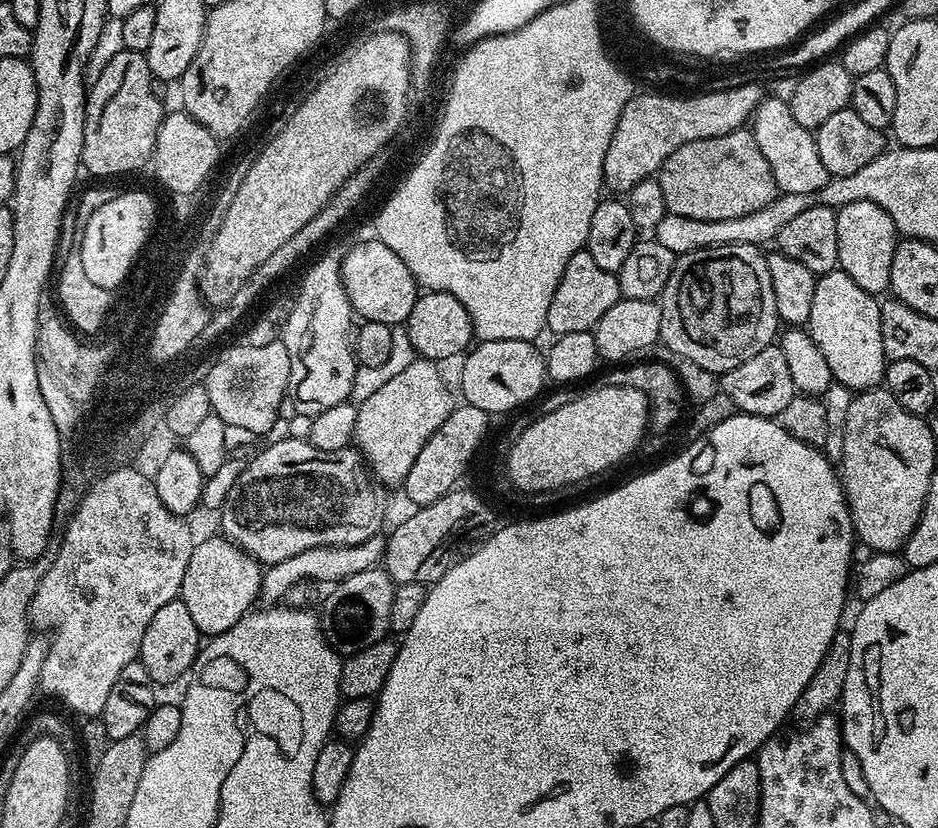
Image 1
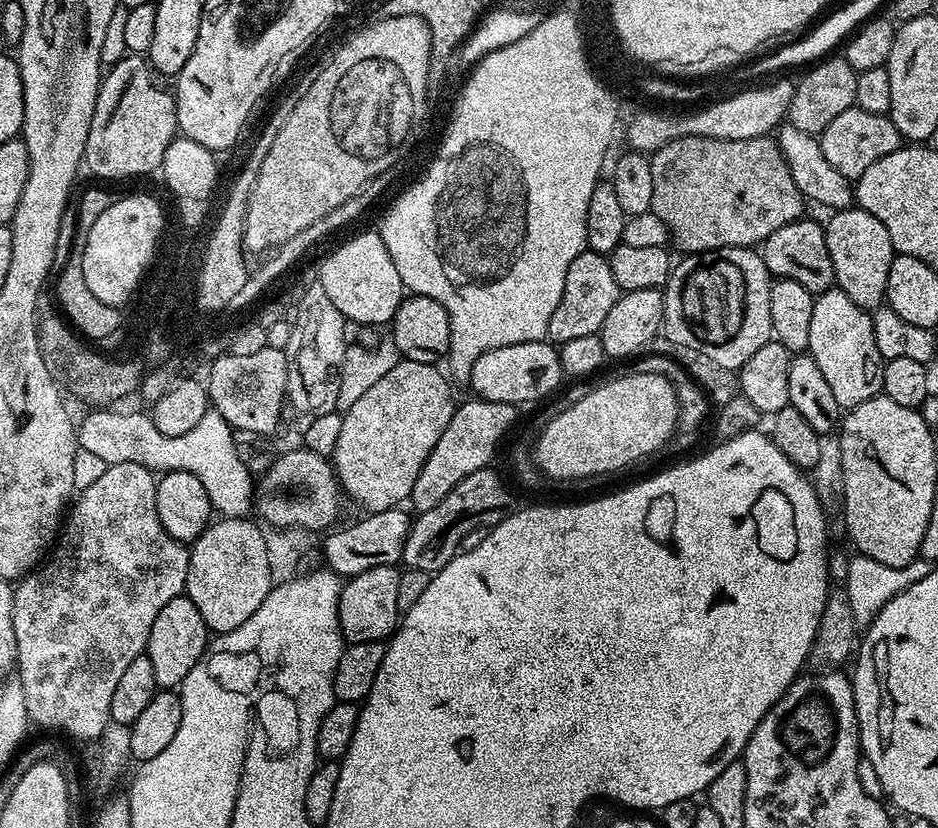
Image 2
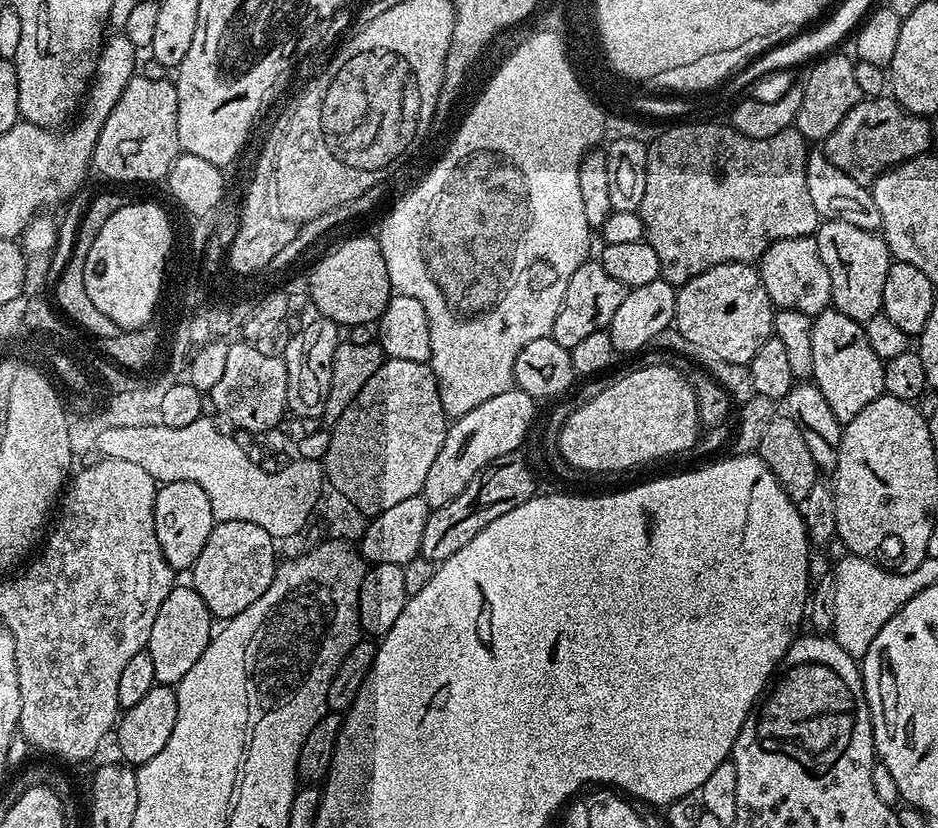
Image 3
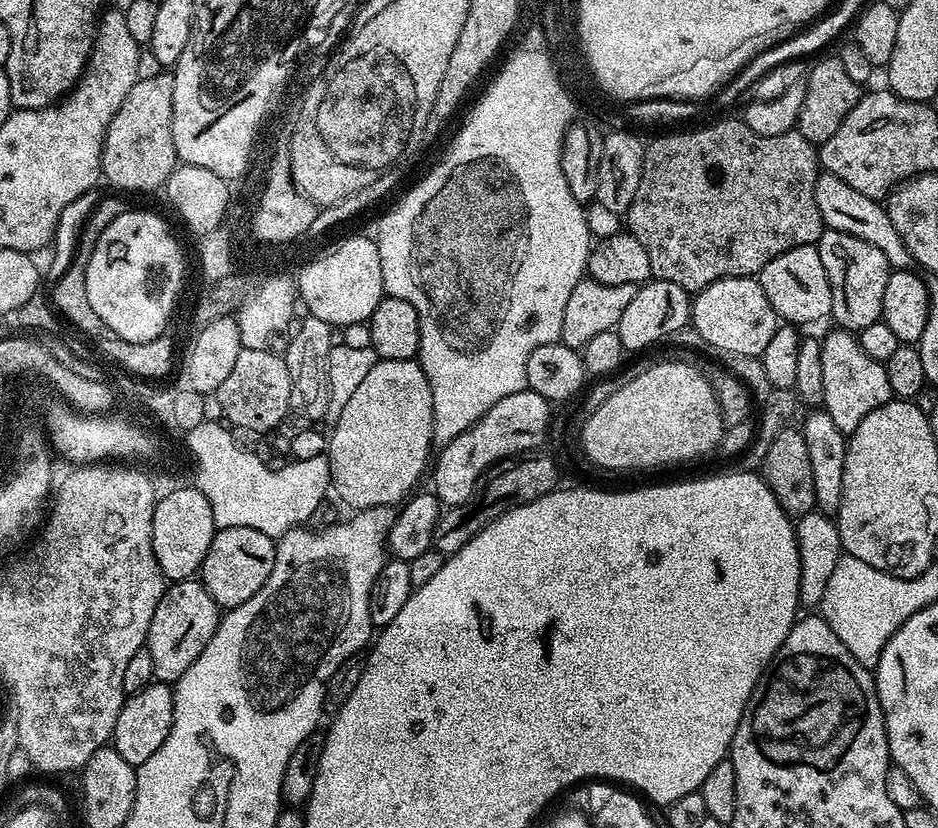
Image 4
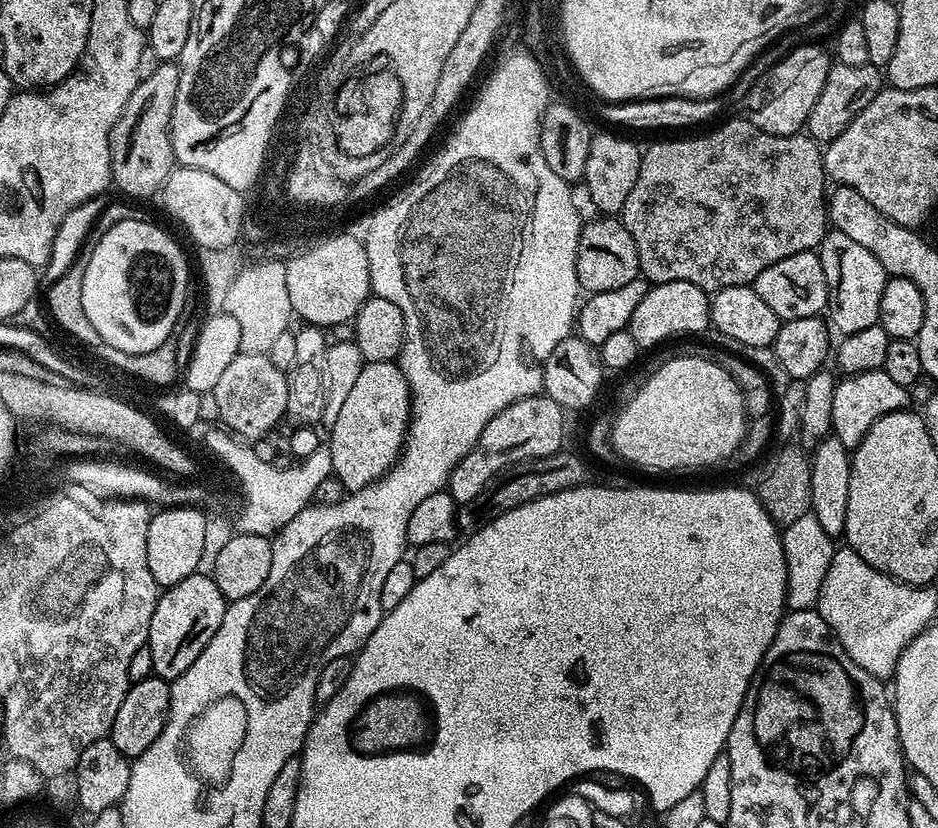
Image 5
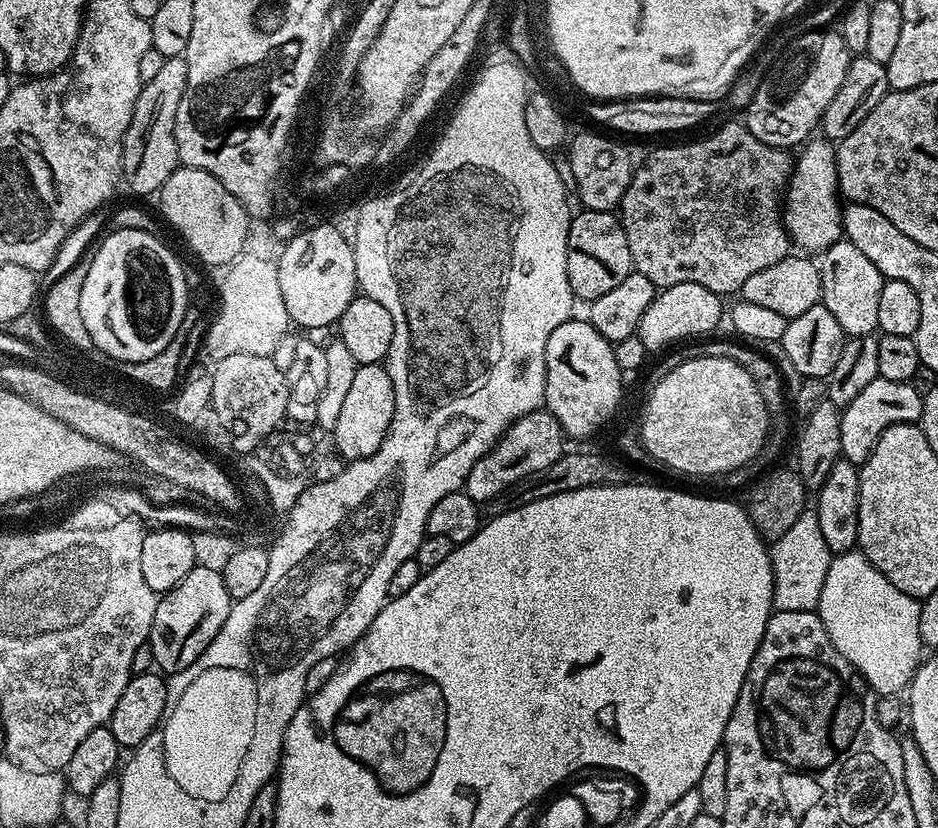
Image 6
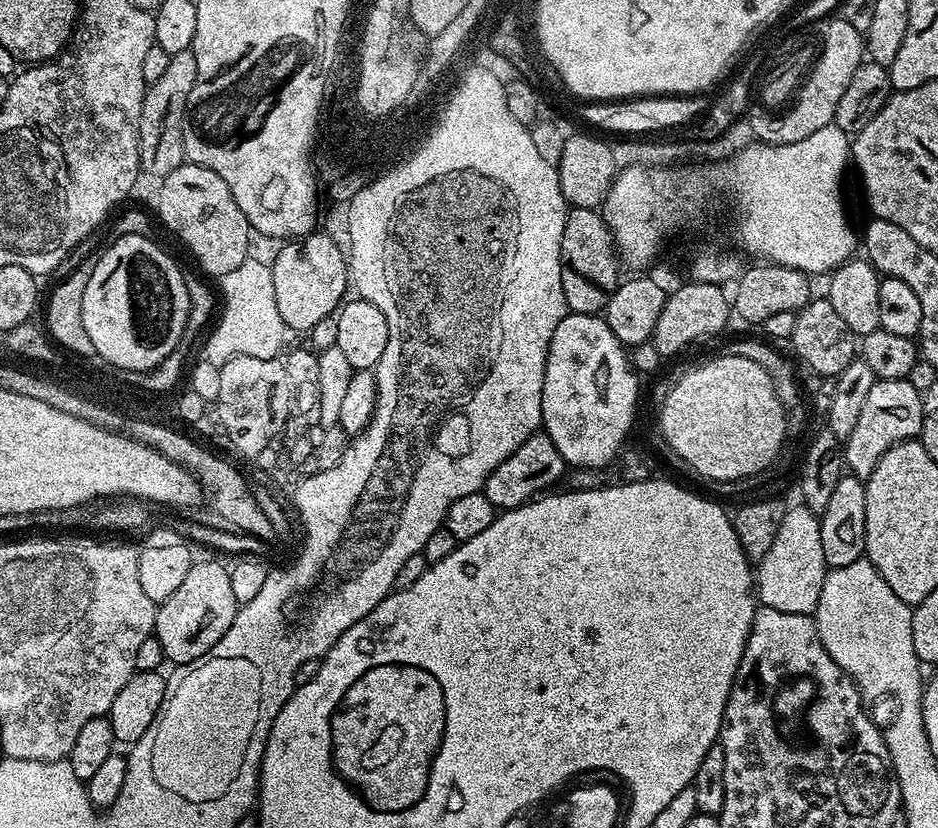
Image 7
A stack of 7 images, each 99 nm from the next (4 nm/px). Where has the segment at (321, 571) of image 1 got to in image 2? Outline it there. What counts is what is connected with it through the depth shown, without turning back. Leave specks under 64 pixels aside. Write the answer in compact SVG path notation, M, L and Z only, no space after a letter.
M393 507L385 512L364 514L357 524L352 524L349 528L337 527L329 531L325 535L329 536L324 540L324 560L333 568L329 569L337 577L347 578L362 574L362 570L370 570L374 566L399 565L410 527L410 516L400 511L399 507Z

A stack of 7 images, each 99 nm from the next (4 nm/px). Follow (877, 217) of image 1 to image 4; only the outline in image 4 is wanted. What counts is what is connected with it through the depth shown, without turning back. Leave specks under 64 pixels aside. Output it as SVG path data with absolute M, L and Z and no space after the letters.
M826 230L818 241L822 266L826 266L826 278L830 278L832 295L831 319L837 320L841 329L858 334L866 326L882 319L882 294L886 290L886 278L890 265L886 254L854 234Z

